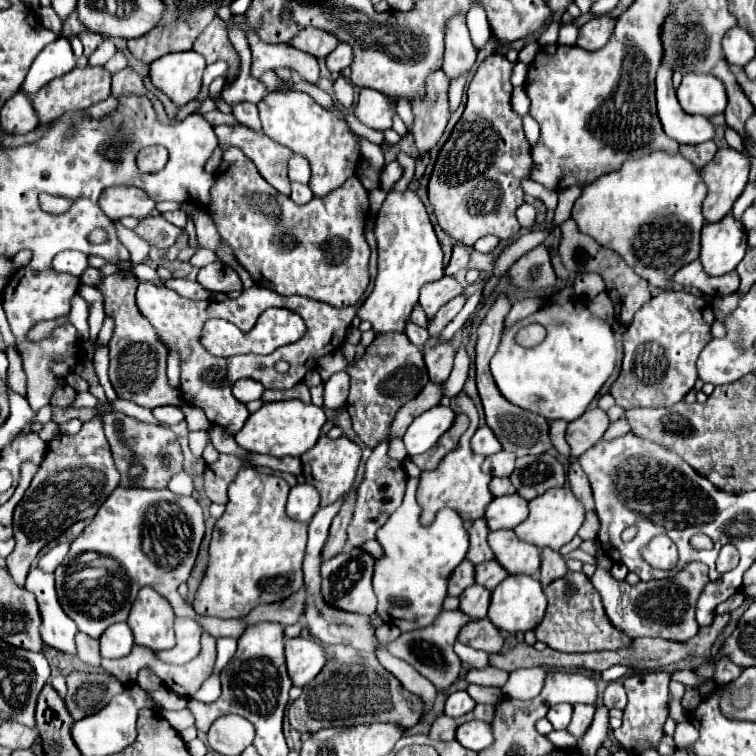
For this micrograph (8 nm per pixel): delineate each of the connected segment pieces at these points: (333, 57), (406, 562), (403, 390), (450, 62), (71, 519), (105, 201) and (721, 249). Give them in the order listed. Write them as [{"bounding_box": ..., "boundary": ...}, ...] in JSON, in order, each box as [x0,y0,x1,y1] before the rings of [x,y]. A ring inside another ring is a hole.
[{"bounding_box":[326,43,352,73],"boundary":[[[340,43],[328,57],[326,57],[326,67],[330,73],[334,71],[342,71],[344,67],[348,67],[352,63],[352,47]]]},{"bounding_box":[372,479,468,629],"boundary":[[[408,479],[402,505],[376,533],[376,541],[382,545],[384,555],[374,563],[372,587],[378,597],[378,615],[384,623],[412,621],[414,627],[424,629],[432,625],[434,617],[442,611],[448,577],[468,551],[468,533],[464,521],[452,509],[438,513],[432,525],[420,525],[416,487],[418,479]]]},{"bounding_box":[318,333,430,449],"boundary":[[[402,333],[376,337],[366,349],[366,353],[362,355],[362,359],[358,359],[350,367],[346,365],[346,359],[342,357],[340,351],[328,353],[318,361],[318,373],[322,381],[328,381],[332,373],[338,373],[344,369],[350,373],[350,395],[348,395],[346,407],[352,417],[352,427],[356,435],[370,449],[376,447],[376,441],[382,441],[388,437],[396,411],[404,403],[408,403],[412,397],[416,397],[430,379],[422,359],[422,349],[412,345],[408,337],[404,337]]]},{"bounding_box":[442,15,476,81],"boundary":[[[456,15],[452,17],[452,21],[448,21],[446,27],[446,51],[442,71],[448,81],[454,81],[466,75],[472,69],[474,61],[476,61],[476,49],[472,49],[466,17]]]},{"bounding_box":[8,419,120,585],"boundary":[[[92,419],[82,425],[76,435],[58,433],[50,443],[40,463],[38,473],[34,475],[26,495],[16,505],[14,511],[14,539],[16,549],[10,553],[8,571],[14,577],[16,585],[24,585],[26,575],[36,559],[38,551],[60,537],[70,525],[82,519],[96,515],[100,505],[108,495],[118,487],[120,475],[114,467],[110,445],[104,437],[100,419]]]},{"bounding_box":[100,187,156,221],"boundary":[[[108,187],[100,195],[100,207],[112,221],[128,215],[144,219],[154,213],[154,205],[156,203],[138,187]]]},{"bounding_box":[700,215,748,275],"boundary":[[[732,215],[704,225],[700,263],[708,275],[726,275],[734,271],[746,249],[748,245],[744,227]]]}]

